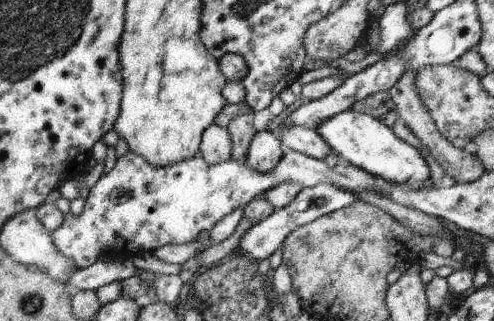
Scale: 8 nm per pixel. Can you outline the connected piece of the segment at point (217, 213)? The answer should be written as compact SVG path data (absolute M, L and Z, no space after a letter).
M291 149L288 150L286 157L279 162L279 165L267 173L255 171L246 164L233 159L223 163L208 164L201 155L170 164L164 168L154 168L150 165L149 160L144 160L142 156L128 151L124 156L117 159L113 169L109 173L102 175L96 185L86 193L86 202L81 215L65 214L61 227L58 227L51 235L53 235L55 247L58 247L58 250L74 261L79 268L93 266L98 259L103 259L103 257L107 261L125 260L128 257L133 258L135 255L139 255L141 251L153 253L158 247L167 244L191 243L197 239L197 235L201 231L211 230L220 219L223 219L236 207L245 207L249 202L261 197L263 193L266 193L273 186L283 182L298 183L303 188L313 187L320 183L331 184L339 189L350 191L359 200L386 211L401 225L415 230L421 236L431 236L442 232L451 233L448 230L446 231L438 217L401 205L399 202L395 203L390 197L382 194L376 188L378 180L374 175L360 167L353 165L343 167L337 164L334 168L329 168L323 160L312 158Z

